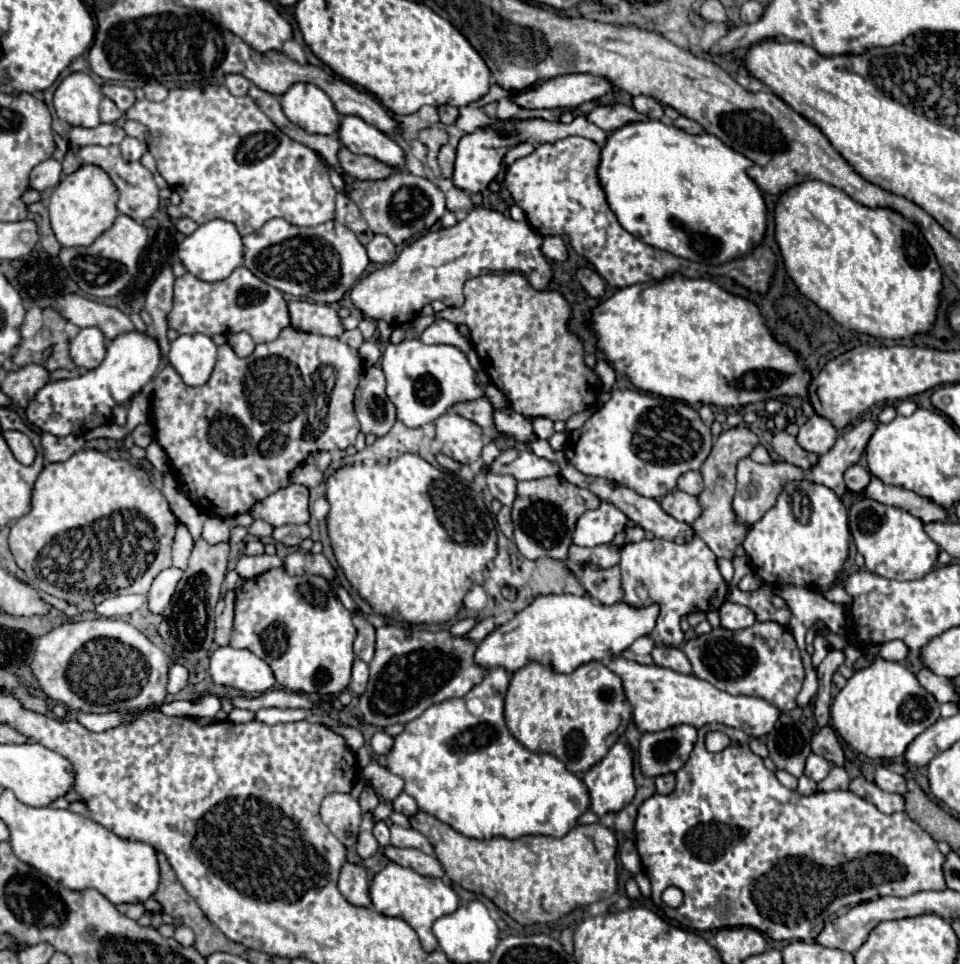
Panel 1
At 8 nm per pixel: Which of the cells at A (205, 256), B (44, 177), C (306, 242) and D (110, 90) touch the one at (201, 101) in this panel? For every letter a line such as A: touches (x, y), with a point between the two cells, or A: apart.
A: touches (225, 221)
B: apart
C: touches (289, 223)
D: touches (131, 106)

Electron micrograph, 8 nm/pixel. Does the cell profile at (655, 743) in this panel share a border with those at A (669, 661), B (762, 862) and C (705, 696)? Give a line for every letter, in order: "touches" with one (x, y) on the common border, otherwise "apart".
A: apart
B: touches (690, 753)
C: touches (671, 727)

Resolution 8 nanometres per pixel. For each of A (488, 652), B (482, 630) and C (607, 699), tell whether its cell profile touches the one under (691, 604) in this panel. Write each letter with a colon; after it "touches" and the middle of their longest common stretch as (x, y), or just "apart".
A: touches (644, 605)
B: apart
C: apart

